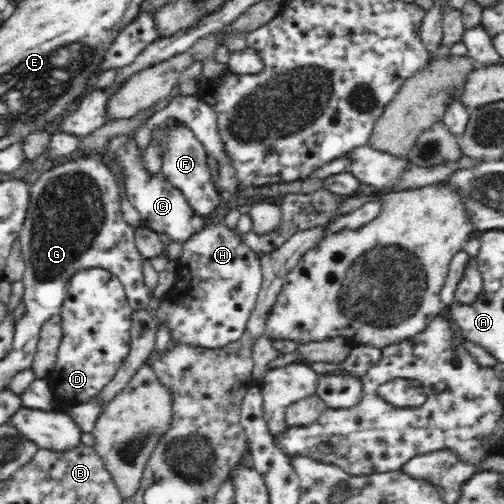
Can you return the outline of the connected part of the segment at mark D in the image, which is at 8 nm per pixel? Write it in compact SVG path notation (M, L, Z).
M92 267L79 270L72 276L67 287L67 297L62 303L59 312L62 327L62 340L56 353L54 368L50 371L49 390L58 394L62 402L68 406L84 404L96 398L100 391L114 378L117 370L124 364L131 349L131 314L133 308L128 304L128 299L120 279L104 267Z

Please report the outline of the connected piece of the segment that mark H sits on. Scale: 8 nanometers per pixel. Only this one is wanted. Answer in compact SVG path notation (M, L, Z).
M214 220L207 224L189 241L182 243L183 252L175 263L180 270L180 278L164 299L153 305L159 322L168 322L171 332L171 343L192 344L204 348L221 349L228 343L236 342L246 328L250 313L256 306L257 296L263 284L263 272L260 257L250 247L240 241L240 234L234 229Z

